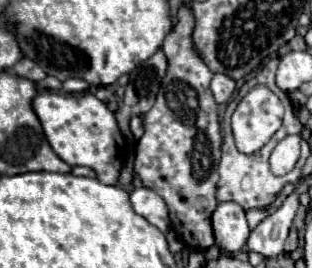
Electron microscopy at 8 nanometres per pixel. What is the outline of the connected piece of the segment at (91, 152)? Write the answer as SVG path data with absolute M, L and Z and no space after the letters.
M41 92L35 96L33 100L33 108L39 116L39 120L43 122L43 132L51 144L51 148L55 150L55 154L67 162L69 166L87 166L91 170L95 170L97 174L97 180L103 182L103 184L117 184L119 180L119 172L125 164L125 142L123 142L123 136L119 132L119 126L117 126L117 120L115 120L115 114L101 102L97 100L91 92L83 92L81 96L75 96L75 94L59 94L59 92Z

